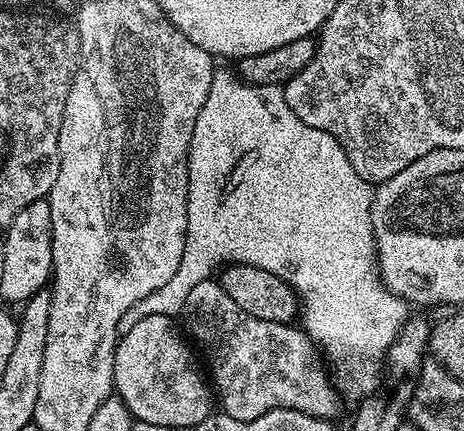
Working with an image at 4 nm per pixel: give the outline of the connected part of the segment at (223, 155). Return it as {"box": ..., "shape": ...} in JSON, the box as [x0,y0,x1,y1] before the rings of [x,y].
{"box":[120,67,409,399],"shape":[[[219,67],[216,68],[213,83],[209,87],[209,99],[205,99],[205,107],[201,107],[201,111],[197,115],[197,123],[193,123],[187,166],[189,167],[187,242],[185,251],[181,255],[181,267],[177,267],[173,279],[169,279],[169,283],[165,283],[165,287],[157,287],[157,291],[153,291],[153,295],[147,295],[145,299],[141,299],[141,303],[133,303],[133,307],[129,307],[129,311],[125,311],[125,315],[121,315],[120,334],[124,335],[129,332],[135,323],[145,319],[146,316],[163,315],[174,319],[178,318],[185,307],[185,299],[189,299],[189,291],[193,291],[193,287],[197,287],[197,283],[208,280],[220,267],[230,264],[249,264],[253,267],[264,268],[265,271],[271,271],[285,283],[291,285],[298,293],[298,300],[301,302],[301,328],[324,354],[327,352],[335,360],[336,365],[343,369],[342,394],[346,398],[347,396],[355,397],[354,399],[366,399],[372,396],[378,390],[375,388],[379,385],[379,372],[382,374],[385,369],[387,348],[395,342],[395,336],[401,331],[409,305],[397,295],[393,295],[393,291],[389,291],[379,277],[379,254],[375,251],[373,219],[371,218],[371,208],[375,198],[373,185],[372,182],[361,179],[361,175],[357,175],[357,171],[353,171],[353,163],[349,163],[347,152],[343,150],[338,139],[325,131],[317,131],[317,127],[309,127],[305,123],[301,123],[301,119],[297,119],[297,115],[293,115],[289,103],[285,103],[285,95],[280,86],[250,85],[241,80],[238,72],[231,70],[230,73],[229,70]]]}

